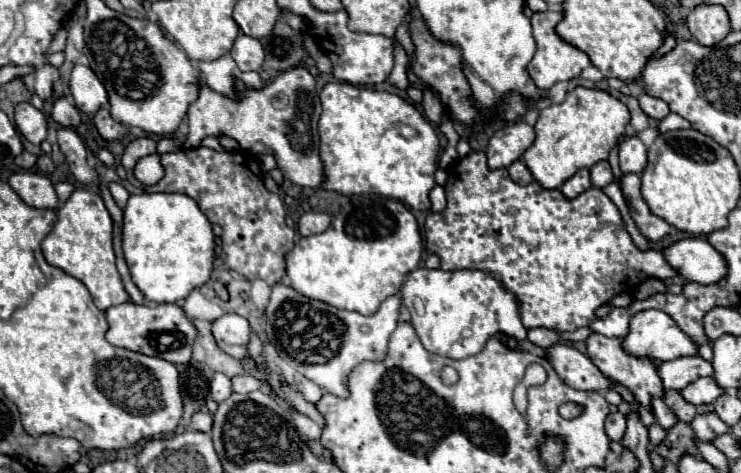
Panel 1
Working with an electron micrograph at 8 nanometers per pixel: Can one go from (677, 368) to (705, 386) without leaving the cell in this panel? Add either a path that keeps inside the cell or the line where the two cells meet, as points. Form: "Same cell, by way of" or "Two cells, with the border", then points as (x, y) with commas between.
Two cells, with the border (680, 392), (684, 387), (687, 387), (700, 377), (713, 376)

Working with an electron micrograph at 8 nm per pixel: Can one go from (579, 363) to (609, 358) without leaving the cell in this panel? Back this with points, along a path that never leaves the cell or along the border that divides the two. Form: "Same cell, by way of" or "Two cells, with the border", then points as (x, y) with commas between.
Two cells, with the border (587, 355), (592, 360), (592, 363), (596, 365), (597, 370), (601, 371), (601, 374), (621, 384)

